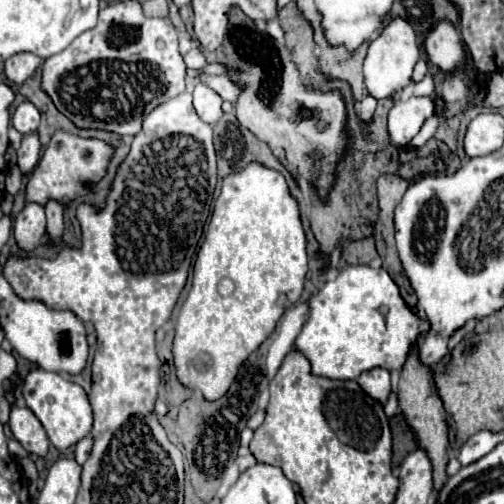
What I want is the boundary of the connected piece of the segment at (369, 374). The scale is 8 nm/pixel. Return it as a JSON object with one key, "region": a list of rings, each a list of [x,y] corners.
{"region":[[[375,368],[375,370],[367,370],[357,378],[359,386],[377,402],[385,404],[387,396],[391,392],[391,382],[389,382],[389,372],[385,368]]]}

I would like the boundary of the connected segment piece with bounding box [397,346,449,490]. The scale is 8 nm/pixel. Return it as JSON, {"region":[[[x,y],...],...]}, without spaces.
{"region":[[[417,346],[411,348],[411,354],[407,356],[407,362],[403,364],[401,370],[401,378],[399,378],[399,406],[409,422],[409,426],[415,430],[417,434],[417,442],[421,448],[427,450],[431,464],[433,464],[433,482],[435,482],[435,490],[439,490],[443,486],[443,482],[447,480],[445,476],[445,466],[447,466],[447,420],[445,420],[445,408],[443,402],[437,394],[435,382],[433,382],[433,370],[429,366],[425,366],[419,360],[417,354]]]}

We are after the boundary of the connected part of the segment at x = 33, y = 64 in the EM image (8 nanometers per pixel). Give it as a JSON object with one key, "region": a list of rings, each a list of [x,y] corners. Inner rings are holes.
{"region":[[[15,54],[13,58],[9,58],[5,62],[5,76],[7,76],[7,82],[13,84],[13,86],[21,86],[25,84],[25,80],[29,76],[35,74],[37,66],[41,64],[41,58],[35,56],[35,54]]]}

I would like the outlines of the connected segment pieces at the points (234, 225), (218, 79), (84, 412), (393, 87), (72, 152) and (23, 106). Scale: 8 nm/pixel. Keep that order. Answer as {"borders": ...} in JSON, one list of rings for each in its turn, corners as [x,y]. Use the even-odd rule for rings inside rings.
{"borders":[[[[249,162],[243,170],[225,176],[205,240],[197,252],[191,290],[177,316],[173,356],[179,380],[189,388],[199,390],[207,400],[221,398],[235,380],[239,366],[273,332],[277,320],[285,312],[285,308],[279,308],[275,304],[279,292],[293,292],[287,294],[289,304],[297,302],[303,292],[305,274],[307,238],[299,214],[299,202],[291,196],[285,176],[277,170],[263,166],[261,162]],[[223,278],[231,278],[235,284],[231,296],[221,296],[217,290]]],[[[199,74],[199,80],[207,86],[211,86],[223,100],[235,102],[241,88],[229,78],[229,76],[213,76],[213,74]]],[[[41,368],[31,370],[23,384],[23,398],[25,398],[25,404],[33,410],[33,414],[43,424],[49,442],[57,450],[65,450],[77,444],[81,438],[85,438],[91,432],[93,412],[85,390],[79,384],[65,380],[57,372],[45,372]]],[[[393,18],[383,32],[371,40],[369,52],[363,64],[363,78],[365,78],[365,90],[369,96],[375,100],[383,98],[393,98],[393,94],[413,82],[413,68],[419,60],[419,46],[417,46],[417,36],[413,28],[403,20],[403,18]]],[[[57,130],[43,150],[43,156],[37,164],[37,168],[31,174],[31,180],[27,184],[27,202],[37,202],[45,206],[49,198],[65,204],[81,194],[85,194],[83,180],[87,182],[99,182],[105,174],[105,168],[109,164],[109,158],[113,154],[113,148],[105,144],[103,140],[95,138],[79,138],[73,134],[67,134],[63,130]]],[[[23,100],[15,108],[15,112],[11,116],[11,124],[15,126],[15,130],[19,134],[35,134],[39,128],[39,118],[41,118],[39,110],[31,102]]]]}

